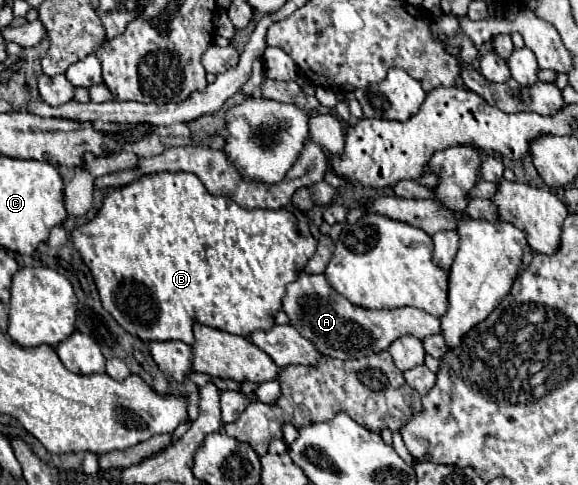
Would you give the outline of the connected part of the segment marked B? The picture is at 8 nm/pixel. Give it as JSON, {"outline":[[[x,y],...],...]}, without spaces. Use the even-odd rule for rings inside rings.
{"outline":[[[155,173],[155,175],[145,175],[135,183],[129,183],[125,187],[115,187],[109,189],[109,193],[103,197],[103,205],[97,211],[97,215],[87,221],[85,225],[79,225],[71,231],[71,239],[75,243],[75,249],[79,251],[83,263],[89,267],[93,281],[97,285],[103,309],[111,313],[111,317],[131,335],[137,335],[143,341],[183,341],[183,343],[193,343],[193,323],[201,321],[209,327],[233,333],[233,335],[241,335],[241,337],[249,337],[253,331],[257,329],[271,329],[275,325],[273,315],[281,309],[281,299],[285,295],[285,287],[287,283],[297,279],[297,269],[303,269],[307,265],[307,261],[313,257],[317,241],[309,235],[303,237],[297,229],[297,219],[291,211],[287,209],[243,209],[239,207],[233,199],[229,197],[215,197],[211,195],[205,185],[199,181],[197,175],[193,173]]]}

